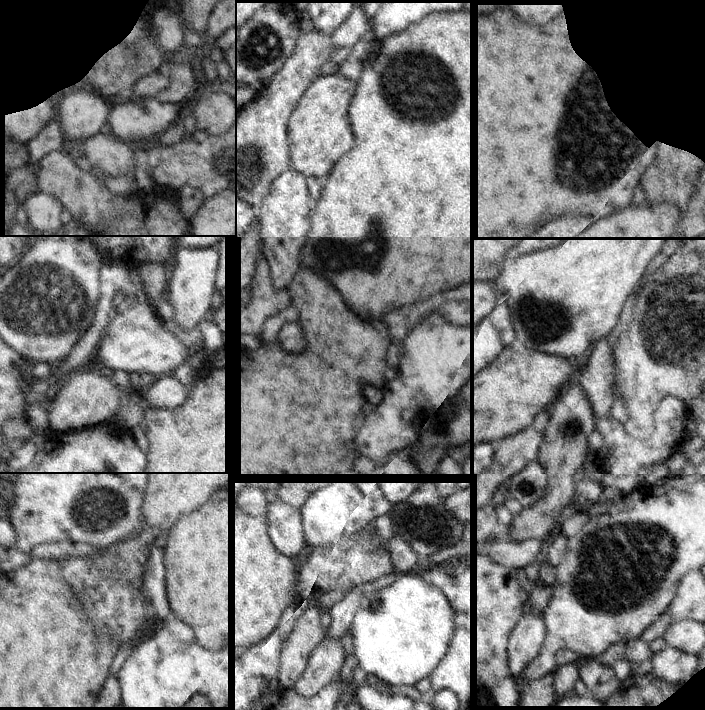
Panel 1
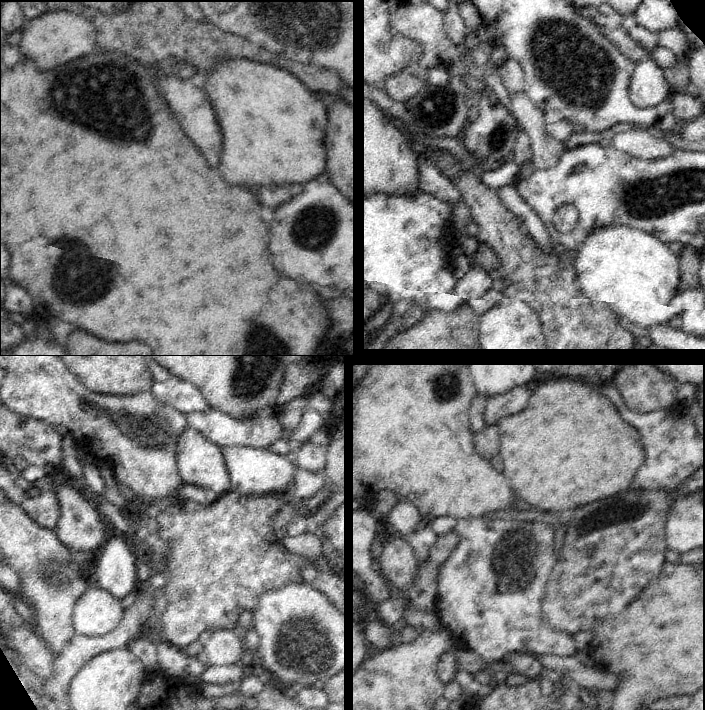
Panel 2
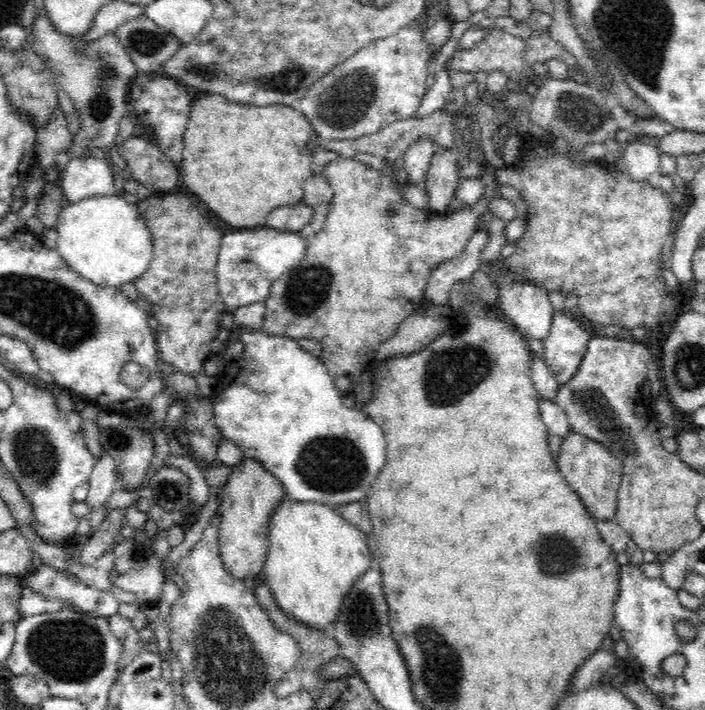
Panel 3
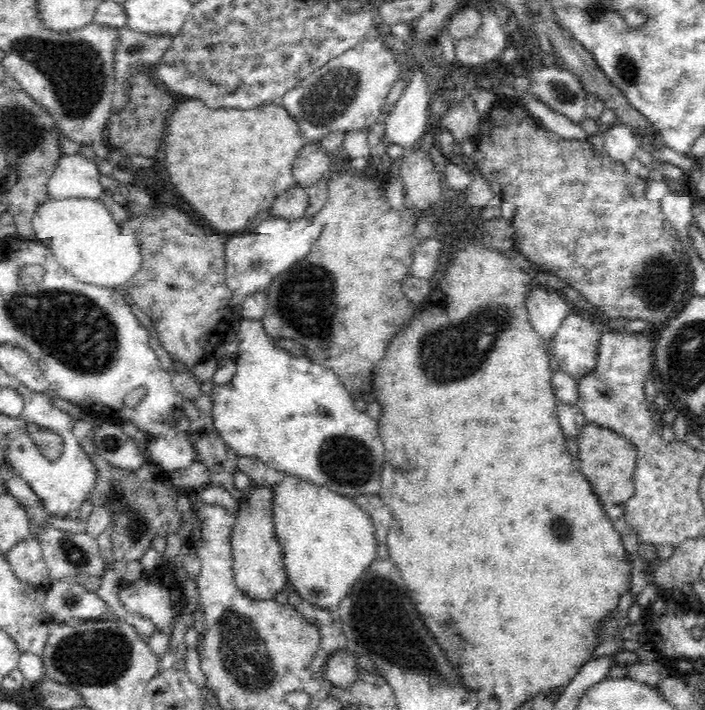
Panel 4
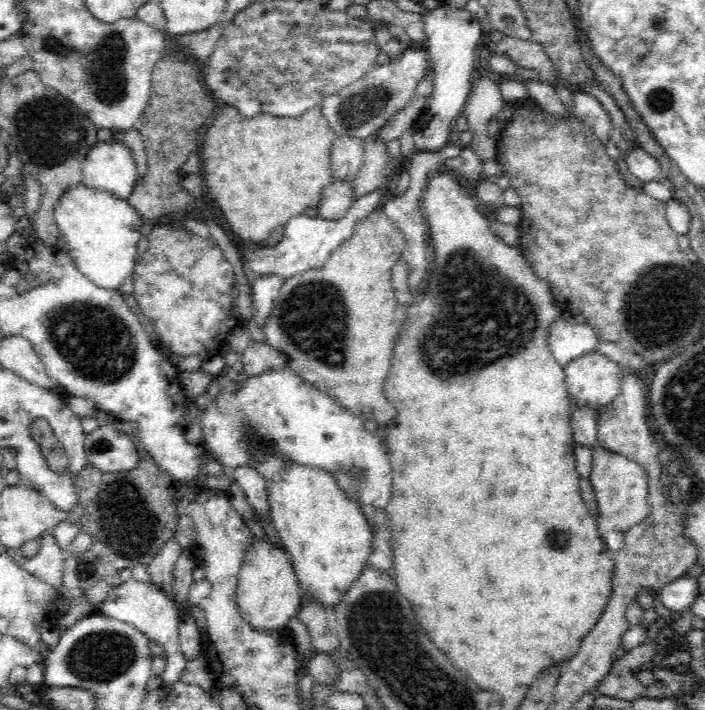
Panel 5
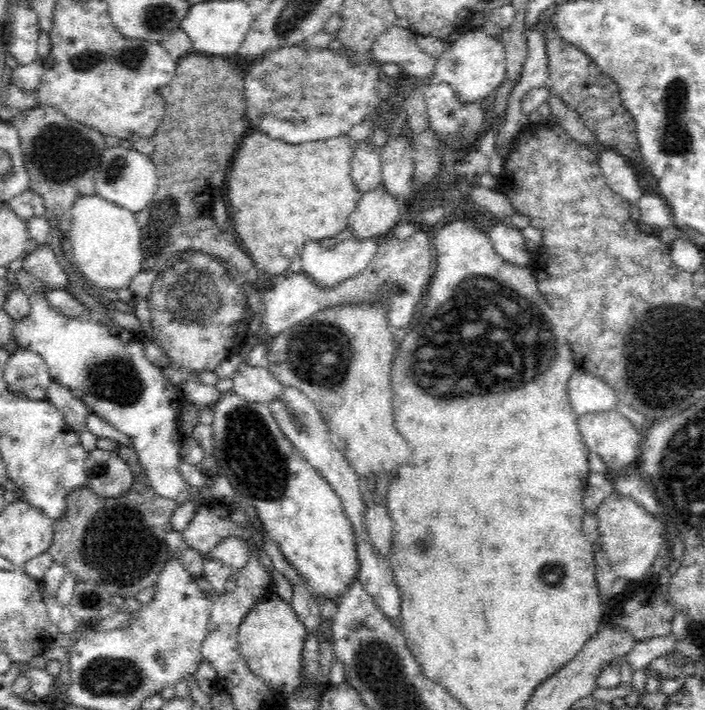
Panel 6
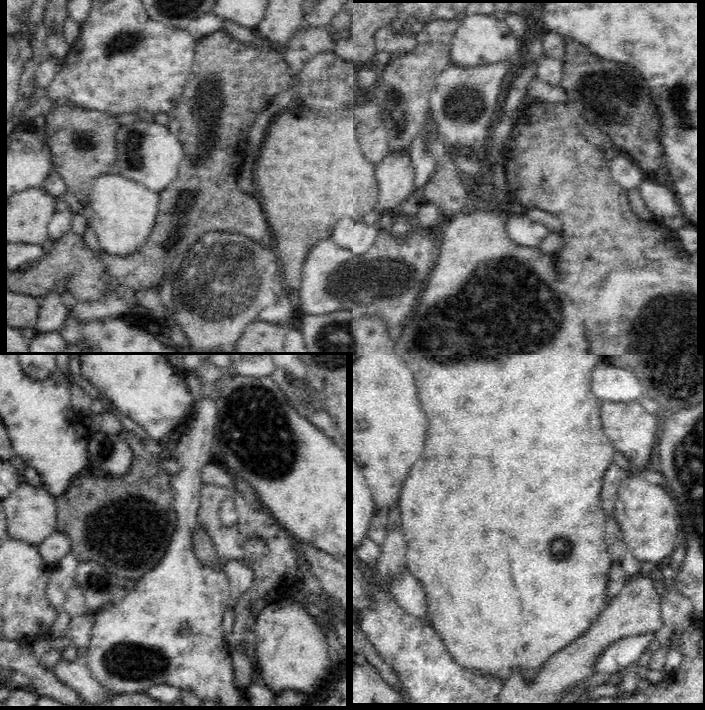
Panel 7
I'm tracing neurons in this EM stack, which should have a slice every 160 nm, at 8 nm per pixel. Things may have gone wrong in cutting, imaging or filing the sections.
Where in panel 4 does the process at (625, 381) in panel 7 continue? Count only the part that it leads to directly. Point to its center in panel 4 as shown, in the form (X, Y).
(547, 310)

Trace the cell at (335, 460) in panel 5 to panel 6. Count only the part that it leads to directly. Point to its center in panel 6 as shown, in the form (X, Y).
(381, 528)

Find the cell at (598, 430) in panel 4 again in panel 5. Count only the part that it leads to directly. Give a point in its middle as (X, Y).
(621, 486)

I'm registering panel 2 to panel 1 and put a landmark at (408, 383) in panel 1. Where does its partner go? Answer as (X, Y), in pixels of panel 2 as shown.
(368, 262)

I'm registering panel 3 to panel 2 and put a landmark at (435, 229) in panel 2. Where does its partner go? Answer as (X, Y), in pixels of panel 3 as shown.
(243, 397)

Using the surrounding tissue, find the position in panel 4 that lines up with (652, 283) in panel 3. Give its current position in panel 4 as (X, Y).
(652, 264)

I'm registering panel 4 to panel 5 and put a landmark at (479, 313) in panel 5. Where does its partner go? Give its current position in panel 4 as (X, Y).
(470, 294)

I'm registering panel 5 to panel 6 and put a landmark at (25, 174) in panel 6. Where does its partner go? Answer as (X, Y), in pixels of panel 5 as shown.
(10, 151)

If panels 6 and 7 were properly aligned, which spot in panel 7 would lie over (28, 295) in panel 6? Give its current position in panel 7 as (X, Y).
(50, 284)

